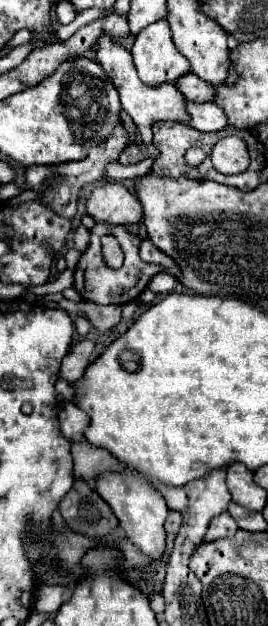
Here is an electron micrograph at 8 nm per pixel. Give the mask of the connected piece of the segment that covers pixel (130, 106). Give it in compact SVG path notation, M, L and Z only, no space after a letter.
M102 34L98 38L98 44L96 44L96 58L100 62L100 66L104 68L104 72L112 78L114 86L118 88L120 92L120 100L122 100L122 108L124 112L134 120L138 132L140 132L140 138L142 138L142 144L152 144L152 124L158 122L158 120L174 120L174 122L186 122L188 116L186 116L186 108L184 108L184 98L180 96L178 88L174 84L158 84L158 86L148 86L144 84L138 74L136 74L136 68L132 64L132 56L130 52L118 44L114 38L110 38L108 34Z

